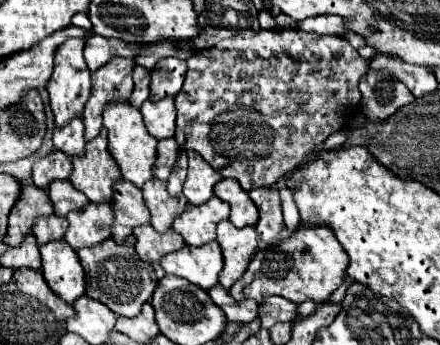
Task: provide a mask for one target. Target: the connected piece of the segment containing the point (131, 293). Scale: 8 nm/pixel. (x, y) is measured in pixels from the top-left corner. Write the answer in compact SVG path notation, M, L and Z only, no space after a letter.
M130 235L126 237L124 245L116 245L112 239L106 239L96 247L78 251L80 263L86 271L86 295L90 299L102 301L116 315L124 315L124 317L136 317L140 313L140 307L152 297L158 285L152 265L136 257L134 243L136 243L136 237Z

